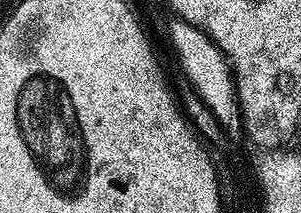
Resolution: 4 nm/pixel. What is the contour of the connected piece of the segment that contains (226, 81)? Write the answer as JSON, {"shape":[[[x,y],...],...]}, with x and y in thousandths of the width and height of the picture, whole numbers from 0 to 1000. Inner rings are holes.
{"shape":[[[578,80],[568,94],[565,197],[558,202],[588,258],[588,310],[605,310],[621,380],[645,404],[645,427],[671,460],[674,493],[711,535],[734,629],[744,634],[757,615],[791,620],[794,516],[784,493],[777,338],[767,333],[748,258],[661,127],[645,127],[615,89]]]}

